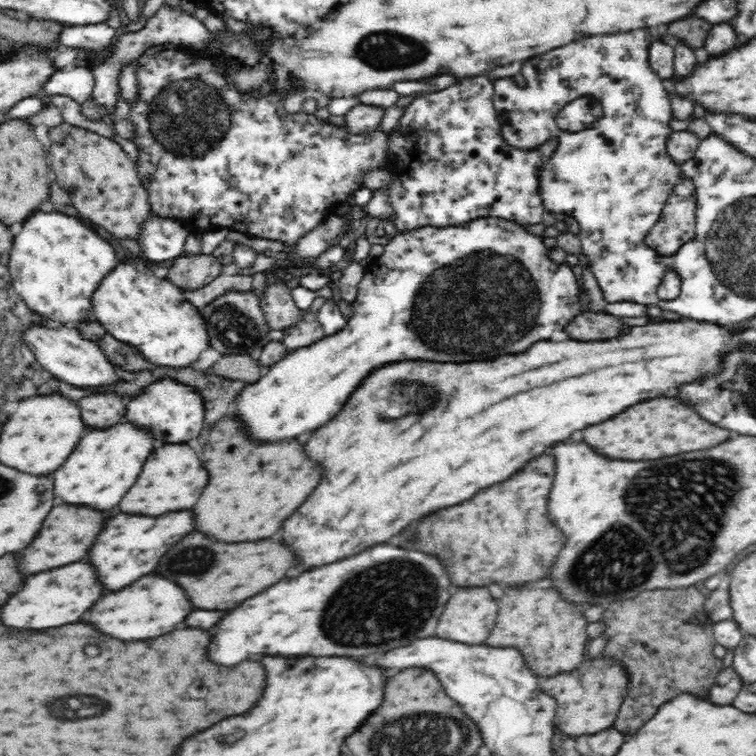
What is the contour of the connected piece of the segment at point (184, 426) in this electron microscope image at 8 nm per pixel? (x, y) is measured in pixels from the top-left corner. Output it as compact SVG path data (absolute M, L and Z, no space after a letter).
M168 378L148 386L148 392L144 392L144 396L134 398L126 406L128 422L140 428L146 428L148 432L154 434L154 438L170 444L182 444L196 438L202 430L204 415L202 397L198 395L198 391L190 386L176 384L174 380L168 380Z

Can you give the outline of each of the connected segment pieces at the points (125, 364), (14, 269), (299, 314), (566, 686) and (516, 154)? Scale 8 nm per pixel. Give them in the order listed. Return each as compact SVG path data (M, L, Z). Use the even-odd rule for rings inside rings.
M106 334L98 340L98 344L102 344L102 348L106 348L106 356L110 356L110 362L120 366L122 370L128 370L128 372L138 372L138 370L144 370L144 368L150 368L152 364L146 362L142 358L142 354L130 346L130 344L124 344L120 340L114 340L114 336Z
M36 212L26 220L9 254L13 289L30 310L44 318L68 322L90 320L92 294L100 280L116 266L114 248L78 218L58 212Z
M284 285L264 288L261 307L271 329L291 327L306 316L307 310L296 306L290 292L291 290Z
M596 659L582 662L580 668L552 678L542 678L540 688L555 702L554 726L571 737L592 735L612 726L626 694L626 672L614 659Z
M490 76L462 78L454 86L416 97L404 108L397 127L389 134L392 140L383 166L392 171L395 179L389 189L372 192L364 207L366 219L378 217L383 222L392 216L399 232L423 225L444 228L486 217L503 218L523 226L542 222L545 210L538 195L538 166L550 158L556 146L545 142L535 151L526 151L508 145L500 137L500 121L493 105L494 83L490 80Z

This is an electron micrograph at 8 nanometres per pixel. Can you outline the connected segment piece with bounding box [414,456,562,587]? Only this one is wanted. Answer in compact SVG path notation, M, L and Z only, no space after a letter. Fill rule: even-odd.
M552 456L530 460L510 480L478 492L468 502L426 516L416 528L414 548L438 556L456 586L524 584L542 576L562 546L562 534L554 532L550 522L546 524L546 492L552 476ZM520 484L542 484L542 492L520 492Z

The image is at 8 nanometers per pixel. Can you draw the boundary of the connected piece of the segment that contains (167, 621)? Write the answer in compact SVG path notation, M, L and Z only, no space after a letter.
M142 576L134 584L118 590L102 594L94 606L86 612L84 622L94 626L98 632L108 634L118 640L146 640L154 636L162 636L172 632L184 622L184 616L192 612L190 604L186 604L186 596L182 596L182 588L166 578Z

